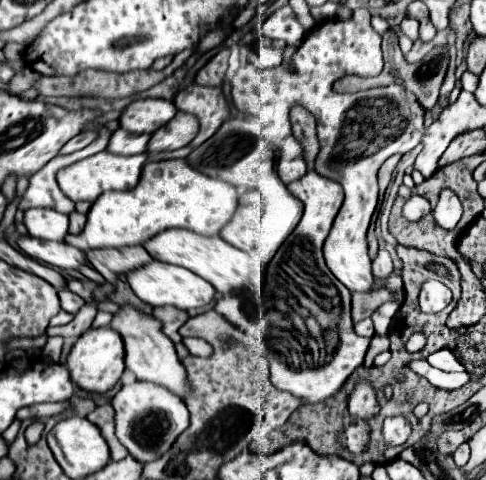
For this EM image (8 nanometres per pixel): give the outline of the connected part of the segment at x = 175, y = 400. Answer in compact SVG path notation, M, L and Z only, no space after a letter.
M124 370L121 378L121 388L110 400L116 416L116 436L128 448L128 452L142 464L158 460L174 440L188 428L188 408L180 396L174 396L168 388L160 384L134 380L131 372Z

